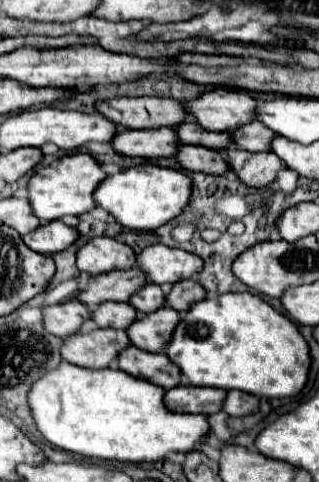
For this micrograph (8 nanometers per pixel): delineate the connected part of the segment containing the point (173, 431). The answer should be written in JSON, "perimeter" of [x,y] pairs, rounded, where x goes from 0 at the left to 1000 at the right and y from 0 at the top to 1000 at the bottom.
{"perimeter":[[[194,749],[188,761],[144,770],[107,799],[88,824],[107,873],[125,898],[176,927],[226,936],[263,948],[339,952],[339,956],[395,956],[395,961],[489,961],[514,956],[527,940],[596,940],[614,923],[658,898],[658,878],[646,861],[564,861],[539,857],[514,840],[514,807],[426,786],[382,766],[263,766],[226,753]]]}

